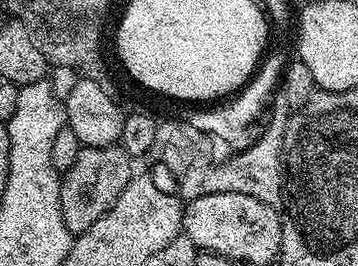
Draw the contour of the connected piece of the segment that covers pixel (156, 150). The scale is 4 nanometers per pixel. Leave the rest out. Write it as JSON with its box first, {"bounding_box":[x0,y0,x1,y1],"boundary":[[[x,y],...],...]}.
{"bounding_box":[151,91,294,207],"boundary":[[[280,91],[271,98],[270,113],[271,111],[272,118],[268,121],[268,130],[253,145],[246,146],[241,153],[236,153],[225,161],[212,162],[207,151],[196,145],[197,138],[180,123],[157,124],[151,156],[157,157],[172,172],[177,185],[175,188],[185,202],[198,199],[202,195],[237,193],[250,195],[273,207],[279,206],[285,200],[284,132],[288,126],[288,118],[294,110],[288,105],[286,95]]]}

